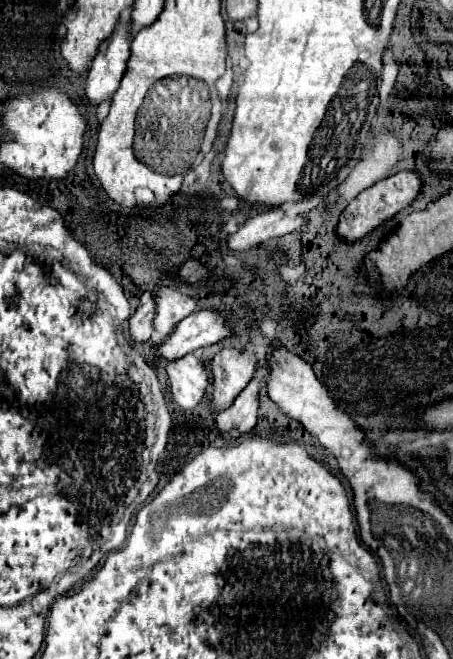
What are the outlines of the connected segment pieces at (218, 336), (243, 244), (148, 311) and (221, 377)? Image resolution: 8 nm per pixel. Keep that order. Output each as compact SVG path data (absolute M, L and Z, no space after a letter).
M200 309L182 319L176 325L176 331L154 347L154 355L164 361L176 361L200 347L214 345L228 335L232 335L232 331L226 325L224 309Z
M272 209L258 213L256 217L250 217L236 233L228 235L228 247L232 251L250 251L252 247L258 247L274 237L284 237L296 229L300 229L306 223L302 217L286 217L282 209Z
M152 291L142 293L140 297L140 305L136 309L136 313L128 319L128 329L130 329L130 337L134 343L146 343L154 331L152 327L152 319L154 319L154 299L152 299Z
M224 347L212 359L214 393L212 393L210 409L214 413L224 411L238 397L238 393L250 383L254 371L256 371L254 353Z

